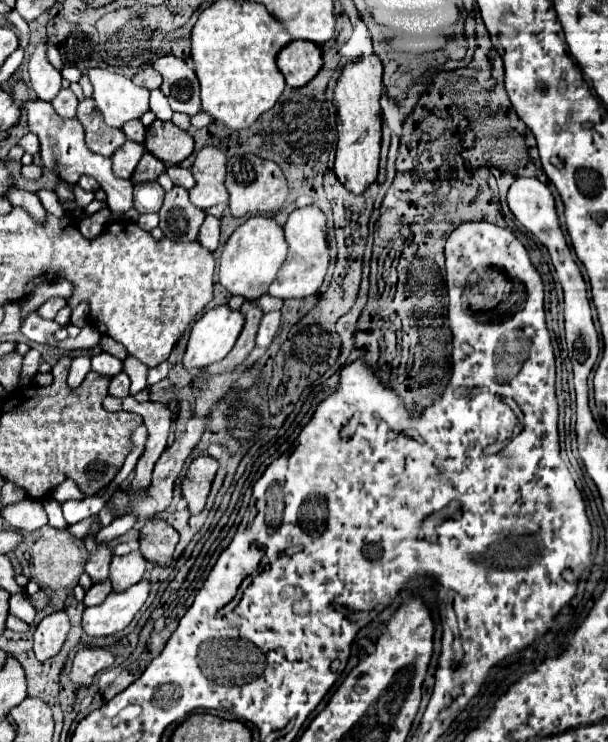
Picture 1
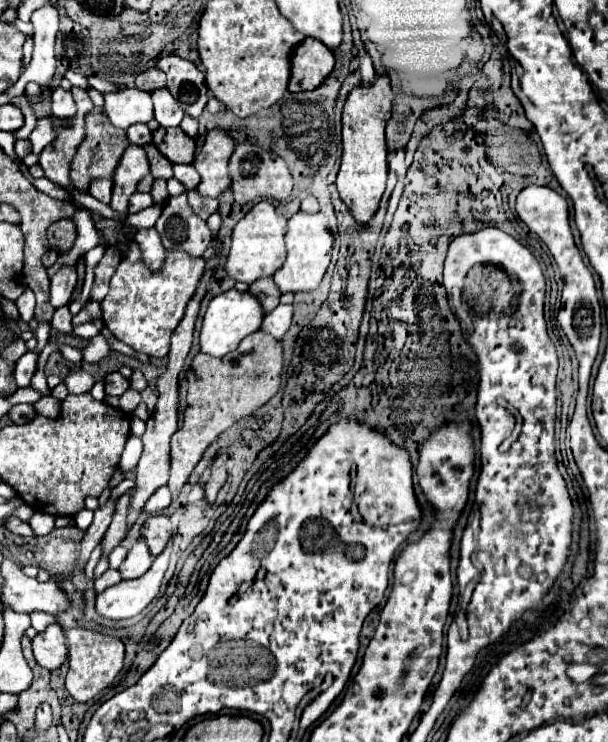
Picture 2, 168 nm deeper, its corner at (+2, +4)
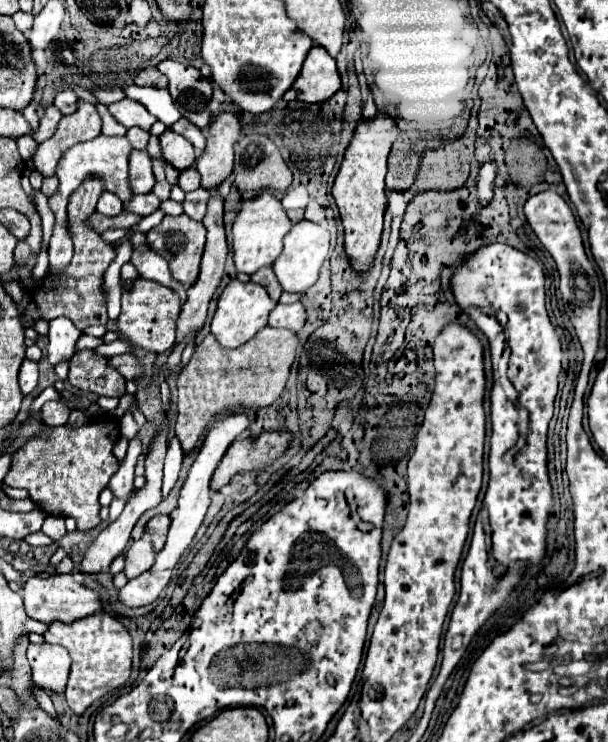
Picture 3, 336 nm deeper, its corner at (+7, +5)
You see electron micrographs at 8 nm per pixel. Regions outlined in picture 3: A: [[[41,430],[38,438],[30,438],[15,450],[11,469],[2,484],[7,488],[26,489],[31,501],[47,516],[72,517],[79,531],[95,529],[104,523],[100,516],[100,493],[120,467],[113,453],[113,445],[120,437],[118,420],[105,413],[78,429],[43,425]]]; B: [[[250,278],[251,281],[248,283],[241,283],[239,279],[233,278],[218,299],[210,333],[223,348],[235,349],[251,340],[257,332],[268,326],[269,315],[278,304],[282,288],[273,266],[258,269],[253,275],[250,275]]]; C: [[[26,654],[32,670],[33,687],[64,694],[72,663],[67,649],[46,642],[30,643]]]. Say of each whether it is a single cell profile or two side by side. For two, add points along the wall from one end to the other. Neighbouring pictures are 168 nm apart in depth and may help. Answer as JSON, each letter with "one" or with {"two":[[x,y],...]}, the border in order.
{"A":"one","B":{"two":[[251,281],[262,284],[268,294],[276,301]]},"C":"one"}

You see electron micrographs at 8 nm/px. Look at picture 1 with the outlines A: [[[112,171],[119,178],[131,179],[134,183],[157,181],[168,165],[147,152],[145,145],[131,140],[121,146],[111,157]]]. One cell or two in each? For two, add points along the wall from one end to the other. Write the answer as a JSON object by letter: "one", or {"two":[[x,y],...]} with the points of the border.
{"A":{"two":[[146,150],[137,162],[132,178]]}}

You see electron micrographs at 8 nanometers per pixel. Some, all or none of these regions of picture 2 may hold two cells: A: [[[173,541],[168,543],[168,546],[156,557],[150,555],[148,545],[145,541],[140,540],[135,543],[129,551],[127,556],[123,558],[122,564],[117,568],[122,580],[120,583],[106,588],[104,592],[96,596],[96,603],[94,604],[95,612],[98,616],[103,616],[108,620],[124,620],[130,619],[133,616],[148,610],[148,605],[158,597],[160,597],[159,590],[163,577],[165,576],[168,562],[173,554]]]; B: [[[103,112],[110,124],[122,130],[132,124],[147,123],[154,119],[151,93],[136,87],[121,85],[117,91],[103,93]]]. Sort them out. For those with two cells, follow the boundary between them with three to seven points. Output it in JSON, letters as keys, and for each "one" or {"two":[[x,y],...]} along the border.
{"A":{"two":[[154,557],[149,568],[137,578],[122,580]]},"B":"one"}

